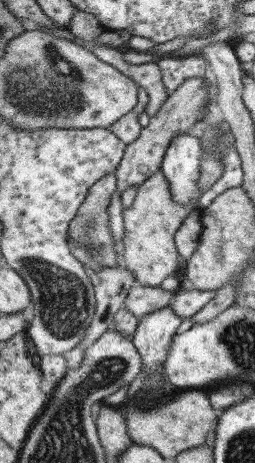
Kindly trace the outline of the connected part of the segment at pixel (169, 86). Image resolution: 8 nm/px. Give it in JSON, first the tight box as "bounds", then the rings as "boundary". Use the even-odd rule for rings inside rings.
{"bounds":[156,53,206,95],"boundary":[[[199,53],[189,56],[163,56],[156,64],[161,73],[161,82],[165,94],[170,95],[185,79],[189,77],[204,78],[206,73],[205,59]]]}

